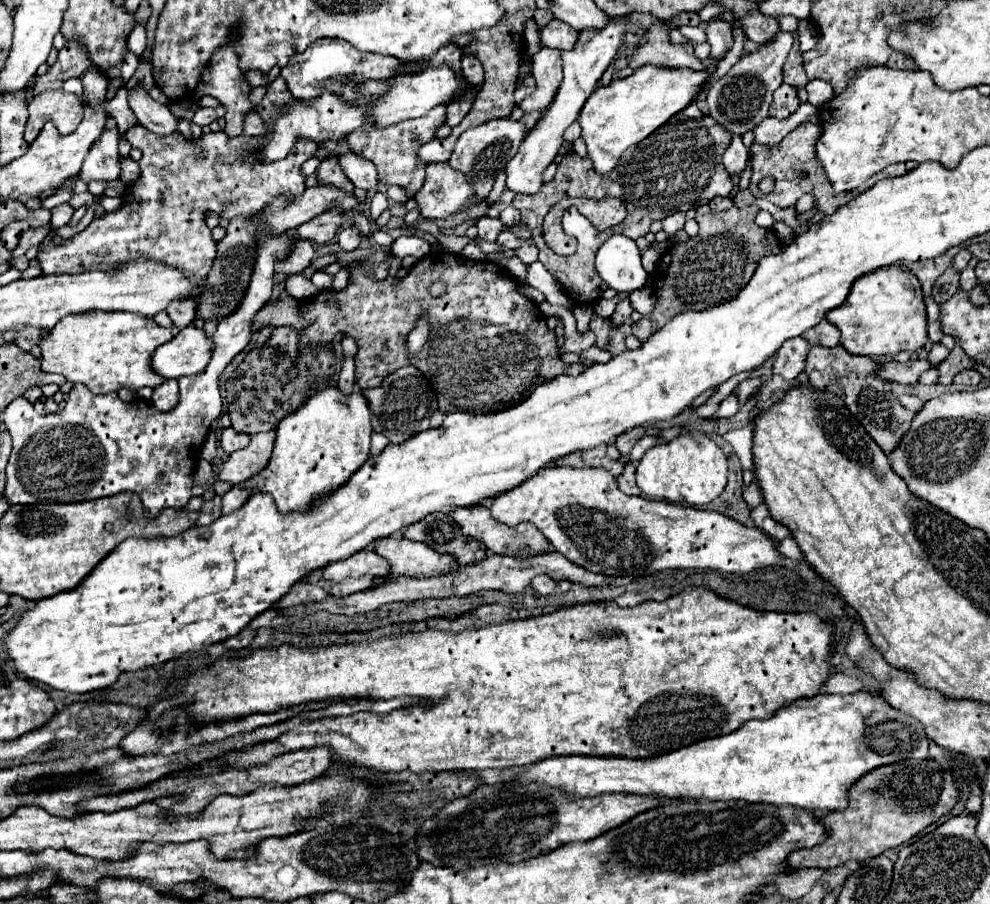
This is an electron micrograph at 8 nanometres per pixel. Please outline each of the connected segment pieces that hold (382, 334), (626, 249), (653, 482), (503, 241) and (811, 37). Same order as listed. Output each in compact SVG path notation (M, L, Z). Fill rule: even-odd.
M375 251L365 257L363 261L377 261L377 263L389 263L389 277L385 281L373 281L367 273L361 271L361 261L355 261L353 273L349 273L349 283L343 291L321 291L311 299L305 299L299 303L301 317L307 321L305 329L293 329L289 325L273 327L271 337L267 339L265 347L273 347L279 355L297 357L297 353L307 345L327 345L333 341L335 335L347 335L357 341L357 355L355 355L355 375L357 385L361 389L379 387L383 379L397 369L405 365L417 367L435 387L437 399L439 399L439 411L453 413L453 411L467 411L467 413L489 413L489 411L501 411L507 409L527 397L527 393L547 379L553 379L557 375L579 375L585 367L581 363L563 363L557 357L557 335L555 331L549 331L545 325L545 315L539 311L539 307L517 293L515 279L511 273L491 261L471 261L455 253L447 251L433 251L421 261L415 263L413 269L405 279L397 279L397 271L401 267L401 261L385 251ZM433 281L445 281L447 291L441 297L431 297L427 287ZM423 311L429 313L431 323L431 335L427 345L419 355L409 357L405 351L405 339L411 331L417 315Z
M611 235L599 247L595 269L617 293L633 293L647 281L647 271L641 265L641 253L635 241L625 235Z
M691 429L679 433L669 443L659 443L651 447L643 455L637 467L637 485L649 499L701 507L723 493L727 485L727 459L721 447L711 437L707 437L707 433Z
M505 227L501 233L499 233L499 237L497 237L497 245L501 245L501 247L507 247L507 249L517 249L523 241L515 241L515 237L519 237L511 227Z
M811 19L799 21L797 33L799 33L799 51L809 51L809 49L815 47L817 31L815 31L815 25L811 23Z

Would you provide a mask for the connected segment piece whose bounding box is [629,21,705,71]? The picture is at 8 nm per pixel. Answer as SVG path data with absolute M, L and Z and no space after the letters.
M657 21L651 25L651 29L645 35L645 43L635 47L631 67L637 69L641 65L657 65L657 67L667 67L667 69L695 69L695 71L705 71L705 65L701 59L693 55L693 47L689 43L685 45L673 45L669 39L669 29L665 21Z

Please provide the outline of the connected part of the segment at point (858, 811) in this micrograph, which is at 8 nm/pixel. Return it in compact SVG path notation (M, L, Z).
M923 759L923 761L899 761L893 765L883 765L877 769L871 769L865 773L865 777L857 779L849 787L849 805L843 811L833 811L827 813L819 819L819 823L827 831L827 839L811 849L797 849L789 853L787 857L787 867L791 869L803 869L803 867L819 867L819 869L831 869L837 865L847 863L849 859L853 861L865 861L869 857L877 857L887 849L899 847L907 843L911 837L915 837L919 831L935 823L941 815L949 813L953 805L957 803L959 791L953 785L951 773L947 773L937 761L933 759Z

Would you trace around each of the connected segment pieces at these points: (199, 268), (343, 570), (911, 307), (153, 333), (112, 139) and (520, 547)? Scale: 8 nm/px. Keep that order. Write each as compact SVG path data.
M135 125L127 131L127 141L143 153L139 161L139 181L123 195L119 211L93 219L89 227L59 245L49 243L39 247L37 259L45 275L113 269L137 257L153 257L163 265L185 269L185 273L193 273L193 277L207 277L217 243L211 239L211 231L205 225L205 213L215 211L225 219L237 215L253 217L277 195L293 197L303 193L305 177L299 169L317 149L315 143L303 139L297 141L293 153L283 161L261 165L251 155L241 157L241 153L247 153L247 145L249 149L259 145L255 137L247 135L229 139L223 131L217 131L191 141L177 131L157 137L143 125Z
M367 547L367 549L361 549L343 561L335 561L335 563L323 567L321 581L323 583L337 583L345 577L361 577L361 575L385 577L389 573L391 573L389 563Z
M901 265L877 269L877 273L867 273L861 281L855 281L845 305L831 309L827 321L841 331L841 345L853 355L895 357L899 351L917 351L927 343L927 315L921 287L917 277Z
M135 313L69 315L53 327L53 333L41 337L41 369L59 373L71 383L83 383L93 393L111 393L121 387L135 393L141 387L155 387L163 381L151 371L151 355L157 345L167 343L171 337L173 329Z
M107 117L105 123L105 131L103 135L93 143L93 147L89 149L85 163L81 167L79 179L83 179L85 183L99 179L99 181L111 181L119 177L119 131L117 131L117 123L113 117Z
M473 505L469 509L455 509L455 513L451 513L449 517L461 527L465 537L485 543L487 549L493 549L493 553L499 553L499 555L521 555L521 557L527 557L527 555L545 553L549 549L549 541L543 537L543 533L535 525L521 523L517 527L509 527L505 523L495 521L485 505Z

